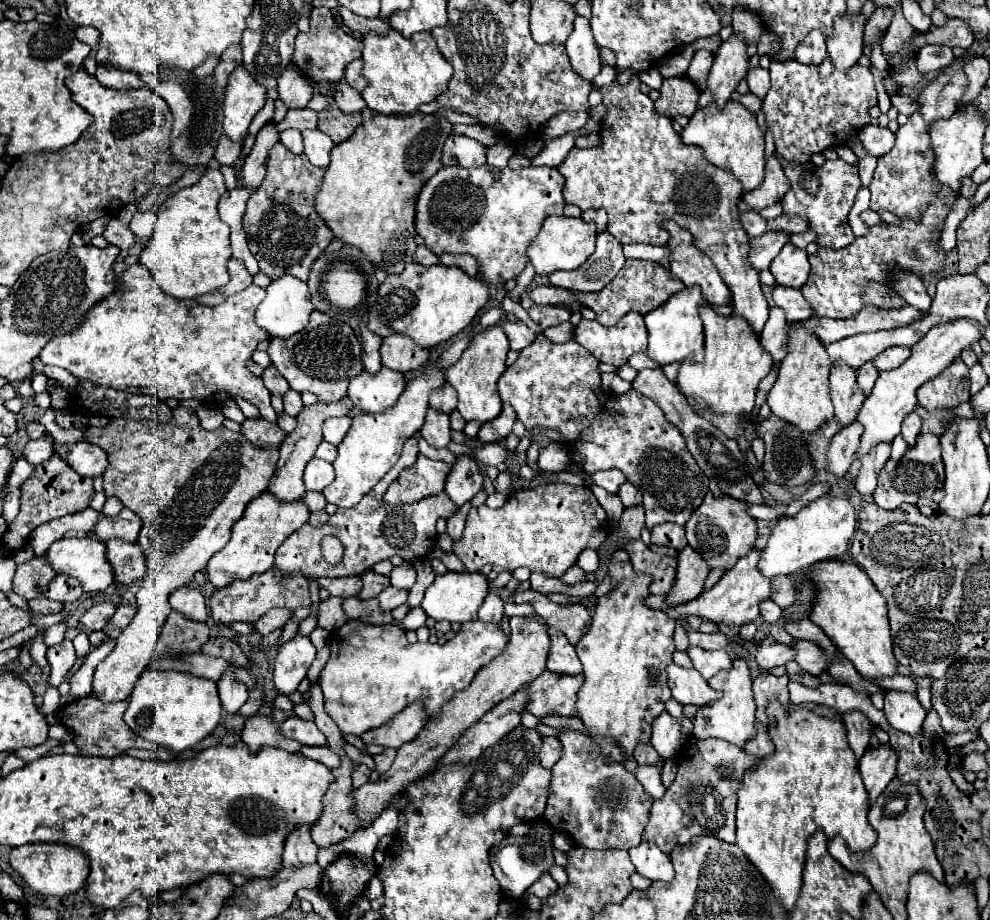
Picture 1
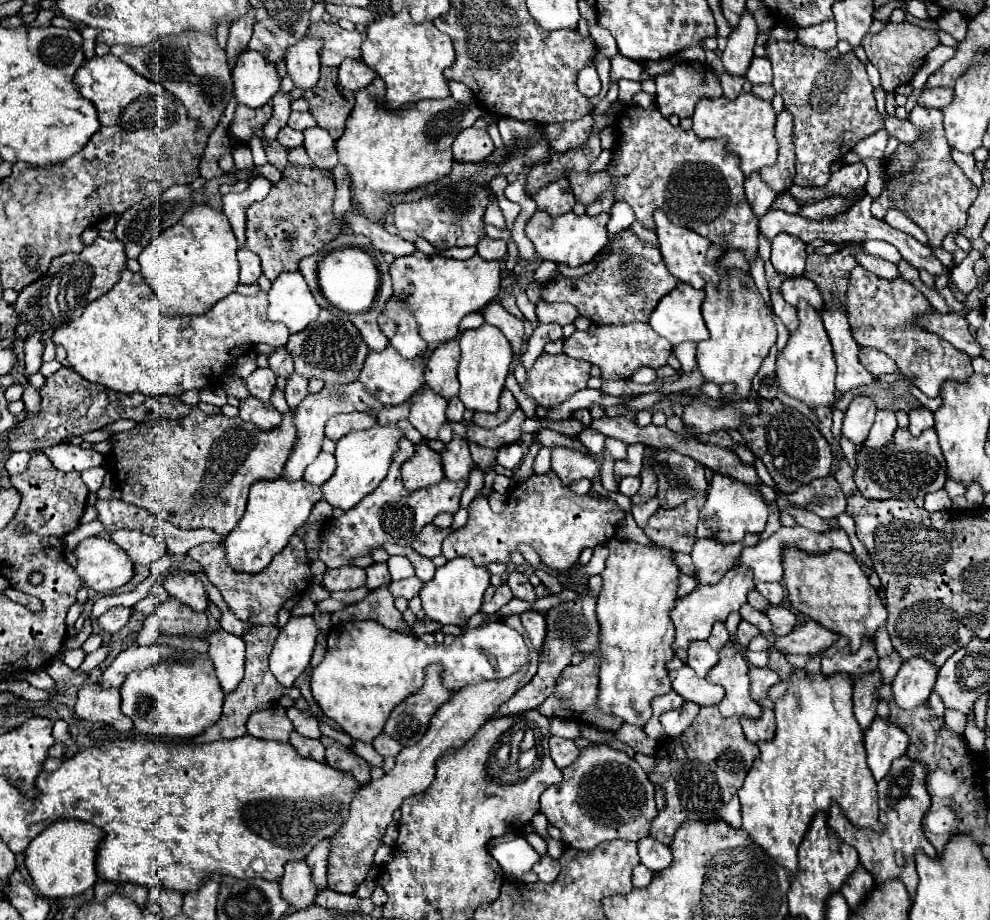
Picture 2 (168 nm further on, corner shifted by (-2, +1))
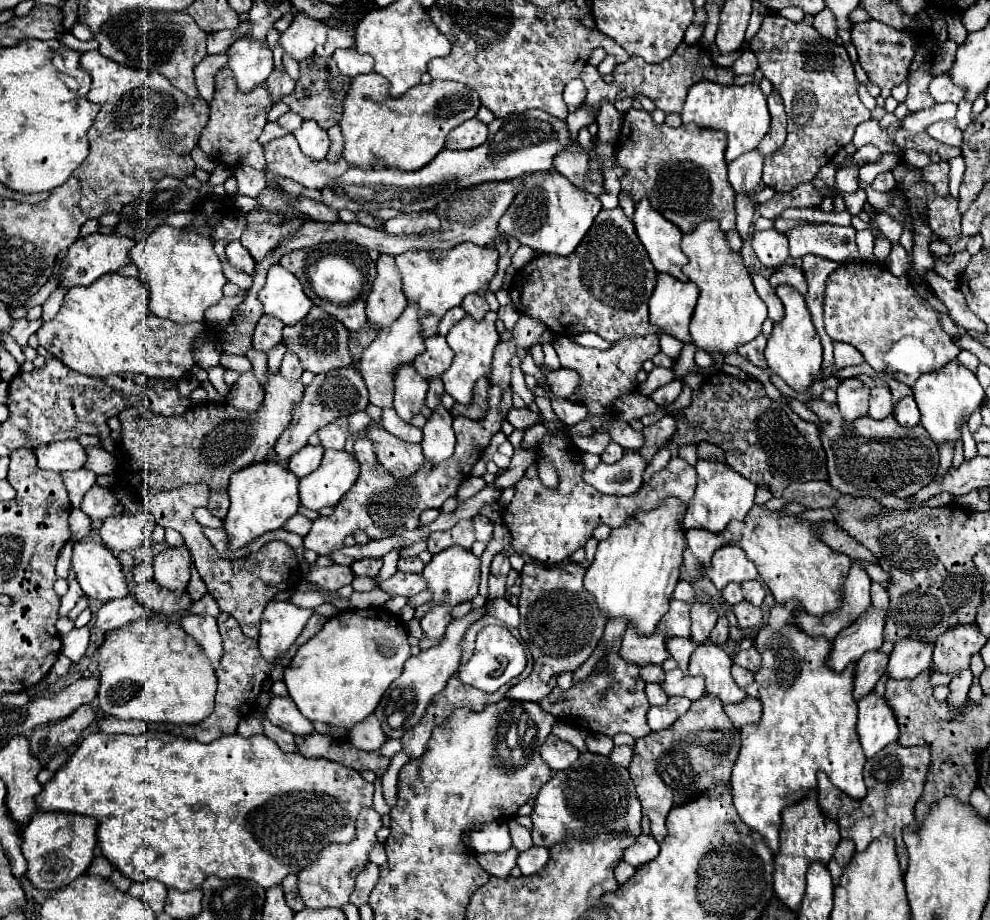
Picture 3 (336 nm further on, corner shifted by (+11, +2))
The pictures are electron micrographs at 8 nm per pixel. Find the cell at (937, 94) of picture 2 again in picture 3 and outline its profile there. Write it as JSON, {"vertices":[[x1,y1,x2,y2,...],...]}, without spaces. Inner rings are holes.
{"vertices":[[943,73,943,75,937,75,933,77,931,85,929,85,929,91,931,91,931,97,941,103,941,101,953,101,953,103,959,103,963,99,963,89,955,83,951,83,951,77,949,73]]}

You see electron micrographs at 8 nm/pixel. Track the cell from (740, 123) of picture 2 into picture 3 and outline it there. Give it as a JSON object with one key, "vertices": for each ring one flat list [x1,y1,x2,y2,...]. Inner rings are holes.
{"vertices":[[699,81,695,83,685,99,685,107,681,113,683,123,697,123,701,127,723,129,727,133,727,147,725,160,731,163,739,155,757,149,759,141,769,131,769,111,765,95,761,93,759,85,747,83,743,87,737,85,719,85,713,81]]}

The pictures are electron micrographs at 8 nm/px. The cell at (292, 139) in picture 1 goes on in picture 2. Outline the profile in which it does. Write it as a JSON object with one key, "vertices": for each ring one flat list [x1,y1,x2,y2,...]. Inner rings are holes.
{"vertices":[[284,126,280,132,278,132,278,142,284,146,284,148,298,148,302,146,302,132,298,130,292,130,288,126]]}

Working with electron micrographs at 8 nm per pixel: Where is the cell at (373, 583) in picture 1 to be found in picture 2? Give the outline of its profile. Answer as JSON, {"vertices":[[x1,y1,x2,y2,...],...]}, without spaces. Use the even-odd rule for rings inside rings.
{"vertices":[[374,564,374,566,366,568,366,574,368,574,368,582,366,582,368,590,376,590,376,588,388,586,392,582,386,564]]}

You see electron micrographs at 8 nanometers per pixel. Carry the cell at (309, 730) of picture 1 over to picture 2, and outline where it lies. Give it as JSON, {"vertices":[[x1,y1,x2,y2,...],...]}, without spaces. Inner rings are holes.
{"vertices":[[294,706,288,708,286,714,288,714,288,718,292,720,294,730,296,730,298,734,302,734,302,736,306,736,306,738,320,738,320,736,322,736,322,732,320,732,320,728,318,728,318,722,316,722,310,714,300,712,300,710,294,708]]}

